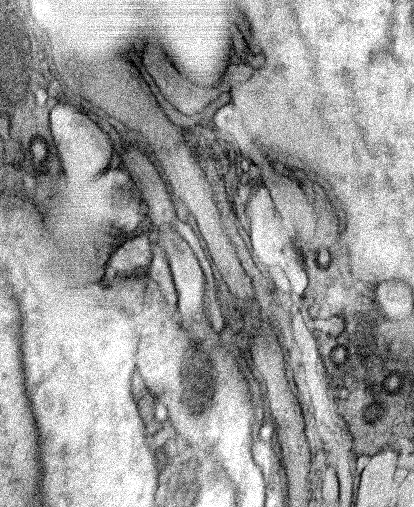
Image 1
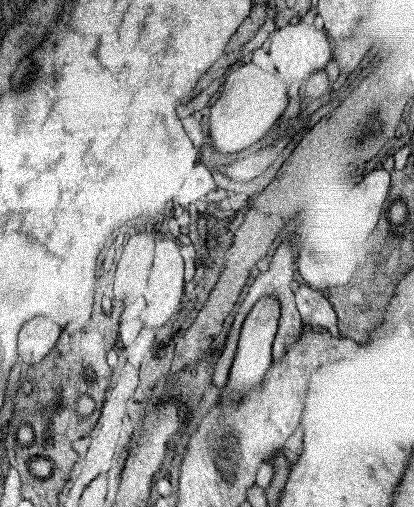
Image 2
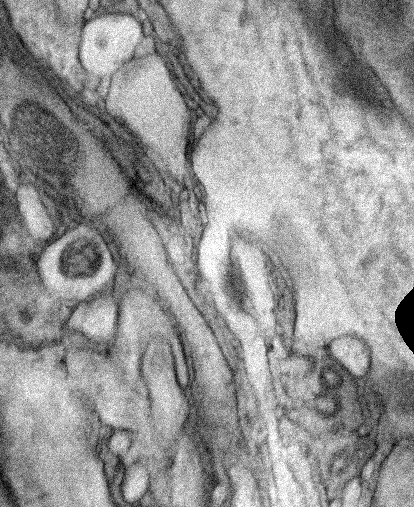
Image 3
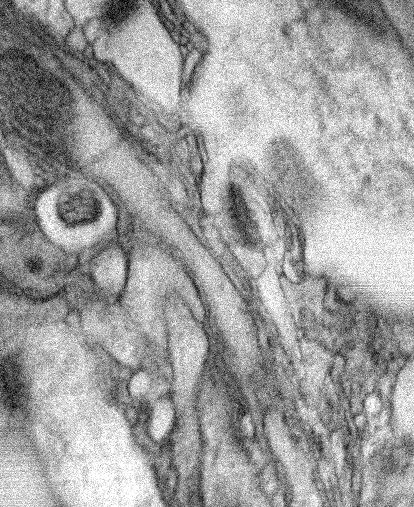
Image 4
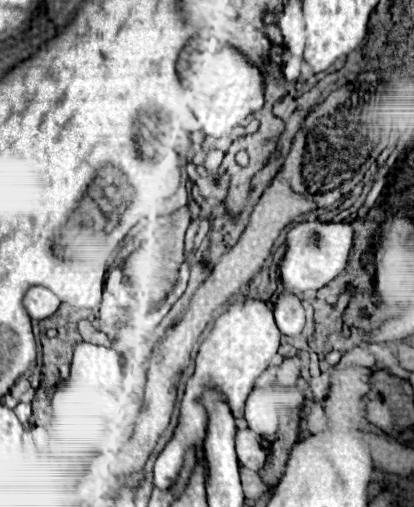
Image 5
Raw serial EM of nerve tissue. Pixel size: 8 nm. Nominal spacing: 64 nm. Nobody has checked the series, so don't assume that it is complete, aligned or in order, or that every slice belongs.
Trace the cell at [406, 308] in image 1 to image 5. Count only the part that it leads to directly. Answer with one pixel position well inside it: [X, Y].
[39, 302]

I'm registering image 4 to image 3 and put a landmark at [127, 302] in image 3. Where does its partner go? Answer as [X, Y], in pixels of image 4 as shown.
[134, 243]

